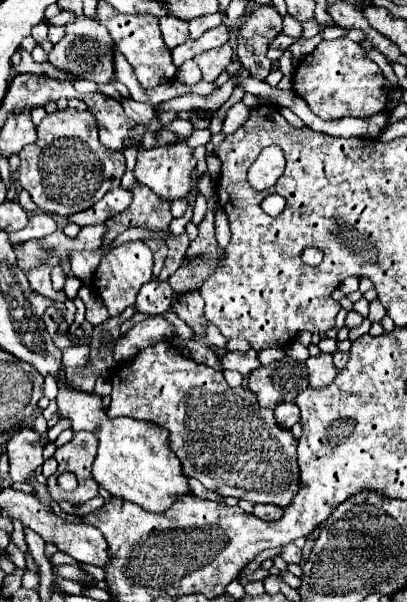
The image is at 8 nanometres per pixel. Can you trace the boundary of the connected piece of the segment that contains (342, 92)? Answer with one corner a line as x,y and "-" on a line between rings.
343,36
337,40
323,40
299,62
293,74
293,90
309,104
311,112
323,120
339,116
365,118
379,114
385,108
387,96
381,92
383,80
381,68
365,56
365,50

